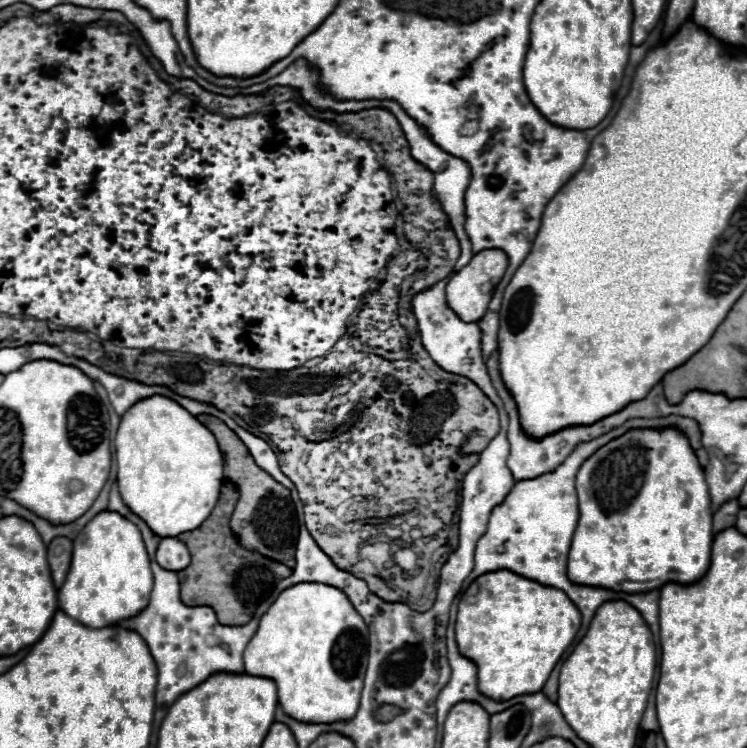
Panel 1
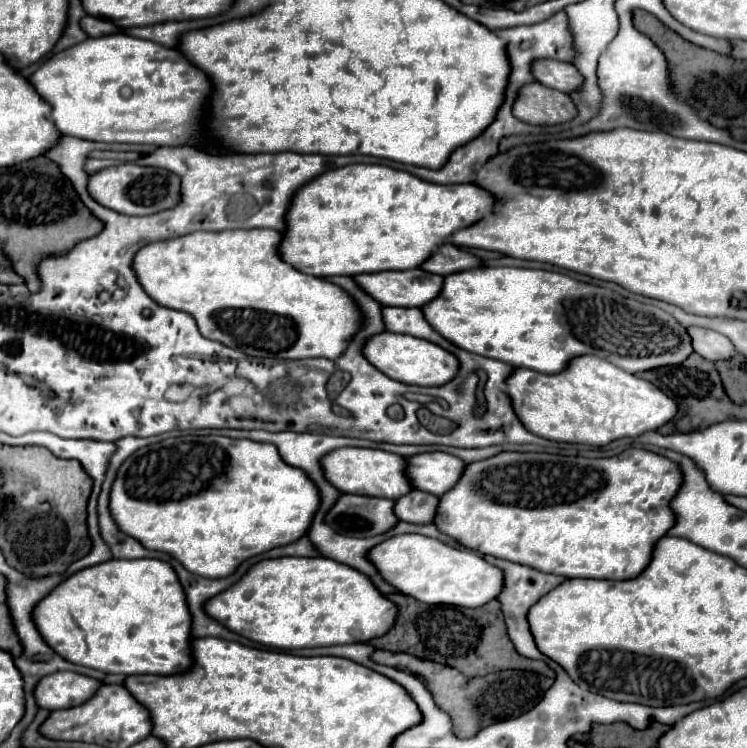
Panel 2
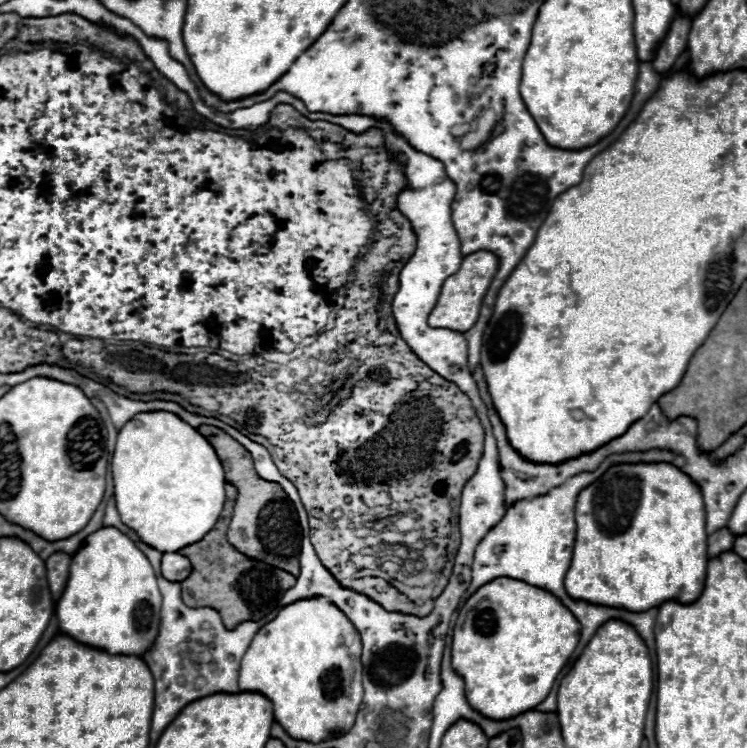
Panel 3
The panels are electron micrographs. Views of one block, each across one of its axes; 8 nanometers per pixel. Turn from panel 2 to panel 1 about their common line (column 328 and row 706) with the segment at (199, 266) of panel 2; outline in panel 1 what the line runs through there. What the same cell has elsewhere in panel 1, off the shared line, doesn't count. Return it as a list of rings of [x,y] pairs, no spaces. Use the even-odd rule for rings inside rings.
[[[300,582],[280,592],[260,618],[258,630],[244,652],[244,672],[268,676],[278,686],[278,702],[284,712],[300,722],[322,724],[350,720],[360,706],[360,692],[368,664],[368,626],[344,592],[320,582]]]

